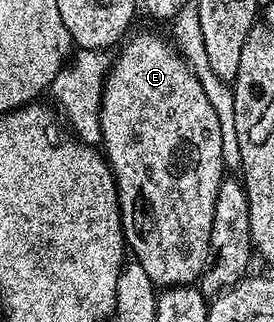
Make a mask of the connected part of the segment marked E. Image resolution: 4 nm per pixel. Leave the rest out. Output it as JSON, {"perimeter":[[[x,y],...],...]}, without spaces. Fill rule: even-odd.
{"perimeter":[[[132,33],[123,40],[122,46],[116,53],[116,59],[114,55],[108,69],[108,75],[104,79],[104,92],[100,98],[100,135],[102,140],[104,139],[102,154],[107,159],[108,167],[116,179],[116,192],[120,202],[120,224],[124,230],[124,242],[131,258],[140,263],[142,269],[146,269],[146,277],[150,277],[150,281],[157,288],[186,287],[195,284],[203,275],[205,267],[208,266],[212,249],[210,229],[214,225],[214,201],[218,197],[221,181],[226,178],[226,164],[222,157],[221,126],[213,106],[206,98],[205,90],[199,84],[198,77],[191,71],[190,65],[167,38],[164,40],[160,35],[135,35]]]}

